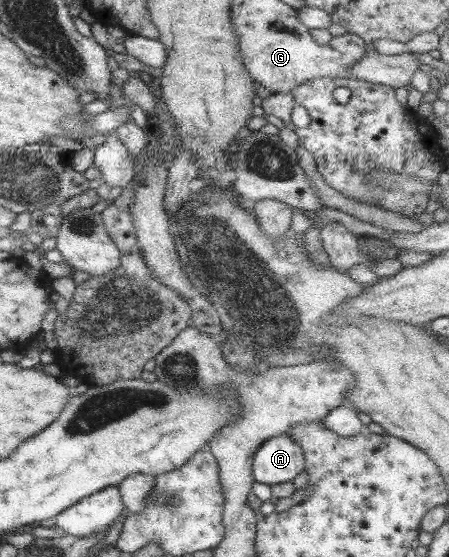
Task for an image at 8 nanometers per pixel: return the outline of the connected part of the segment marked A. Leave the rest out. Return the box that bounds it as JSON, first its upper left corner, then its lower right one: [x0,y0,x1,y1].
[254,434,305,486]

